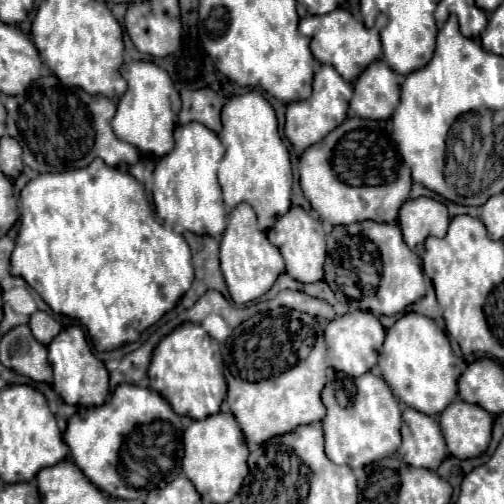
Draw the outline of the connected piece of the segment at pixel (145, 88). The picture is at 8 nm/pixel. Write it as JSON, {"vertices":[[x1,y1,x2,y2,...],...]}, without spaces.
{"vertices":[[133,62,125,64,123,76,129,88,121,96,117,104,117,114,111,120,115,136,157,158,169,154,173,150,173,130,177,126,177,110,179,110,179,100,169,74,153,62]]}

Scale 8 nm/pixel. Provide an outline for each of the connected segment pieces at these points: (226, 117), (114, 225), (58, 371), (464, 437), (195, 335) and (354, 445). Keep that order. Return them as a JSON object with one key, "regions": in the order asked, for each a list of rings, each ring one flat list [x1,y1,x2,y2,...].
{"regions":[[[247,92,227,100,221,110,221,122,223,130,219,138,225,146,225,156,219,170,219,184,223,188,223,200,229,208,235,208,239,202,251,204,259,228,269,230,291,208,293,183,289,150,279,136,275,110,259,92]],[[95,158,87,168,81,168,81,170,67,170,67,172,59,172,59,174,39,174,37,178,27,182,27,186,21,190,19,200,21,200,21,208,19,208,21,210,21,224,19,224,17,244,15,244,15,250,11,254,11,274,21,276,43,298,43,302,55,314,63,314,63,316,79,320,87,328,89,338,91,338,97,352,115,350,115,348,119,348,123,344,139,340,139,334,143,330,147,330,149,326,153,326,165,312,175,308,179,298,191,288,193,266,191,266,191,250,189,250,185,238,181,234,167,232,155,220,153,210,151,210,151,206,149,206,149,202,145,198,143,184,137,178,133,178,127,172,121,172,117,168,107,166,101,158]],[[79,326,65,328,49,346,49,364,53,368,53,390,73,406,101,406,109,394,109,372,101,360,91,354,85,332]],[[455,400,439,416,439,424,449,448,449,454,467,460,481,456,491,442,493,416,483,408]],[[181,324,157,344,149,364,149,386,159,392,181,416,199,420,207,418,207,414,217,414,227,396,221,344,211,338,201,324]],[[367,372,359,378,337,374,325,384,321,400,327,408,323,418,325,454,335,464,361,468,377,462,379,458,395,454,401,442,401,406,381,376,375,376,373,372]]]}

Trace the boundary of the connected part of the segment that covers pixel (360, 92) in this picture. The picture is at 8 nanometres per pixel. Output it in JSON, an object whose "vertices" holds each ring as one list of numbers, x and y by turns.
{"vertices":[[375,60,355,80,351,110,359,118,387,120,399,104,399,76,383,62]]}

